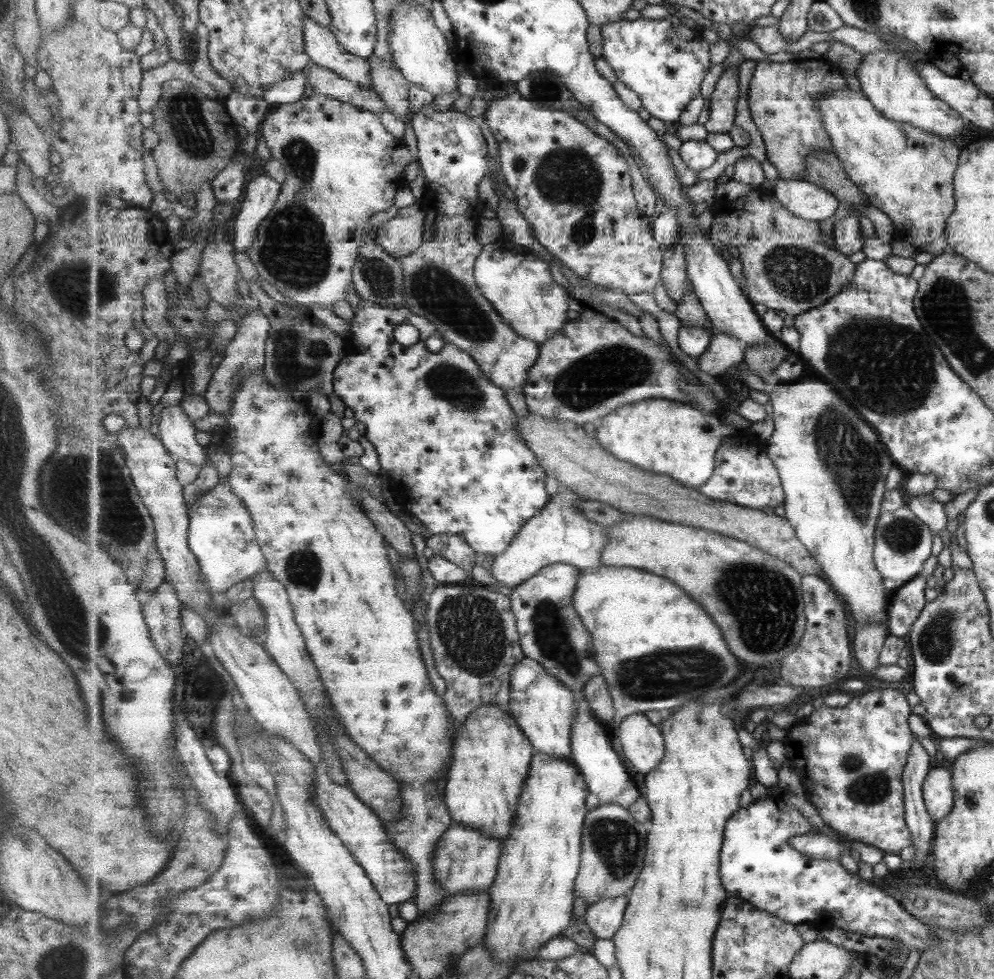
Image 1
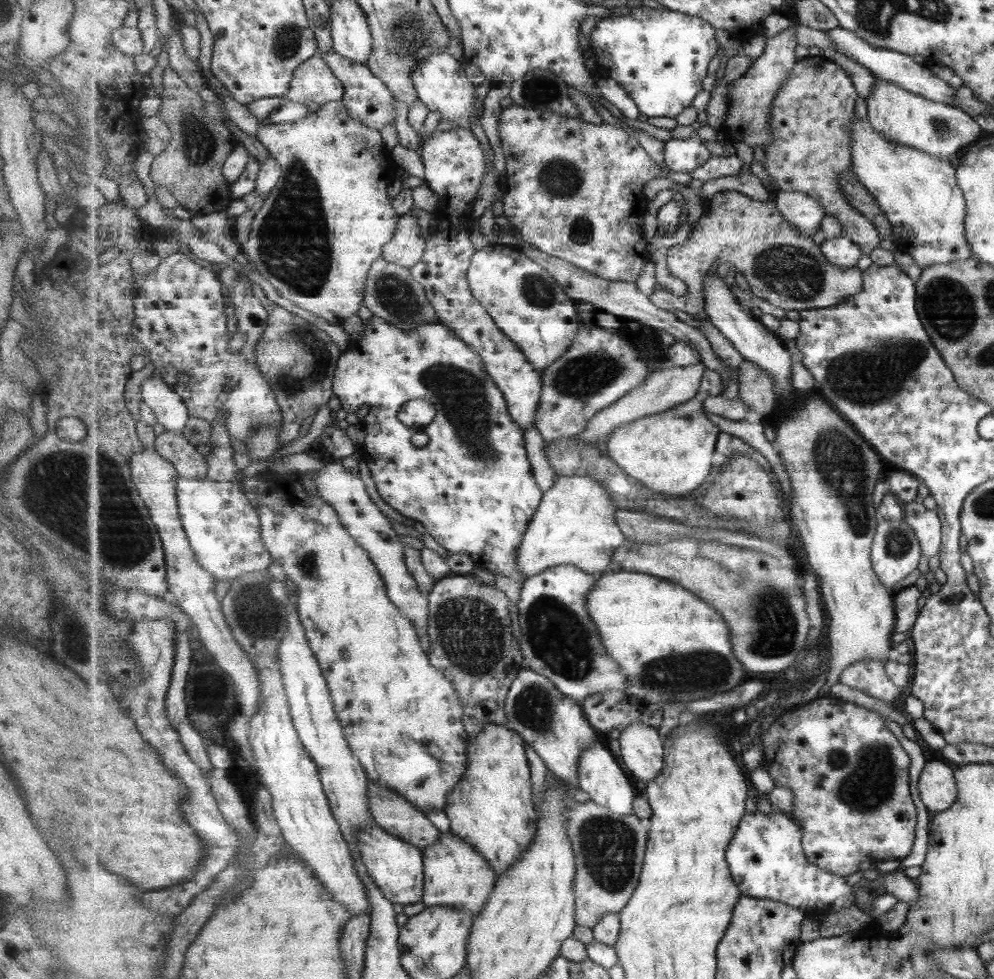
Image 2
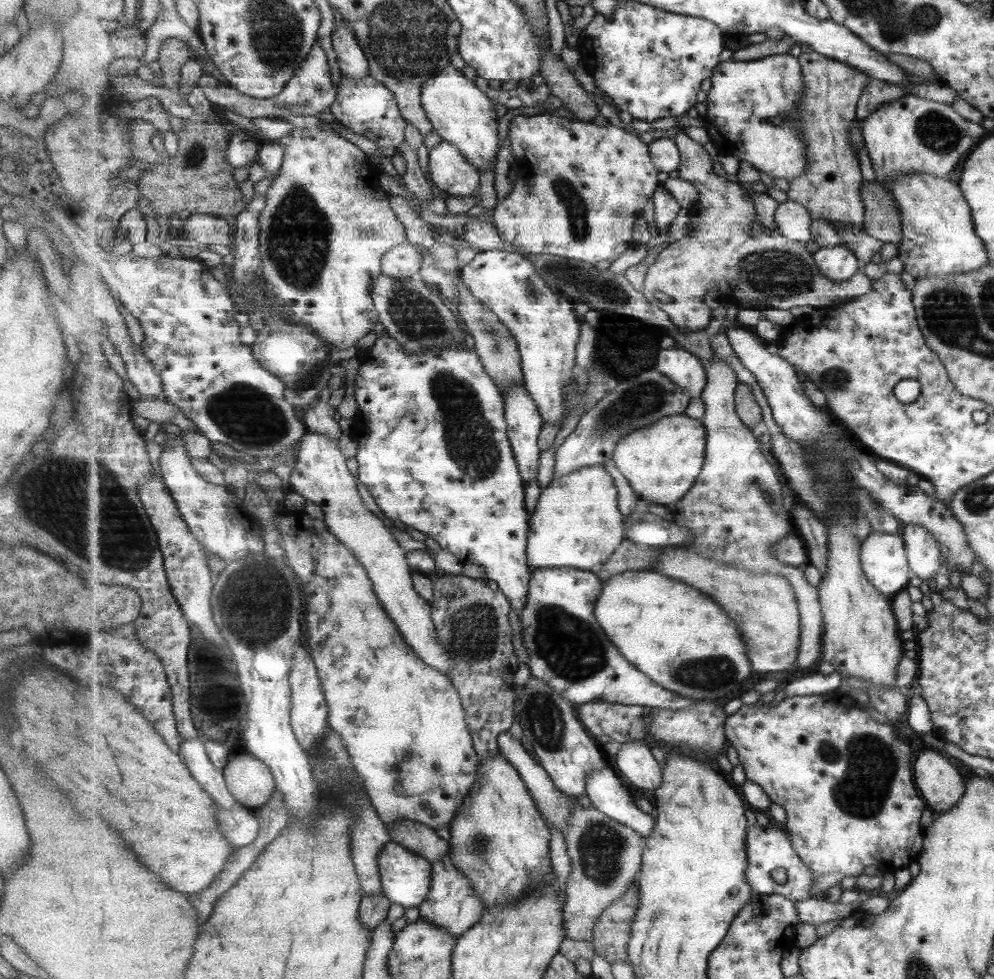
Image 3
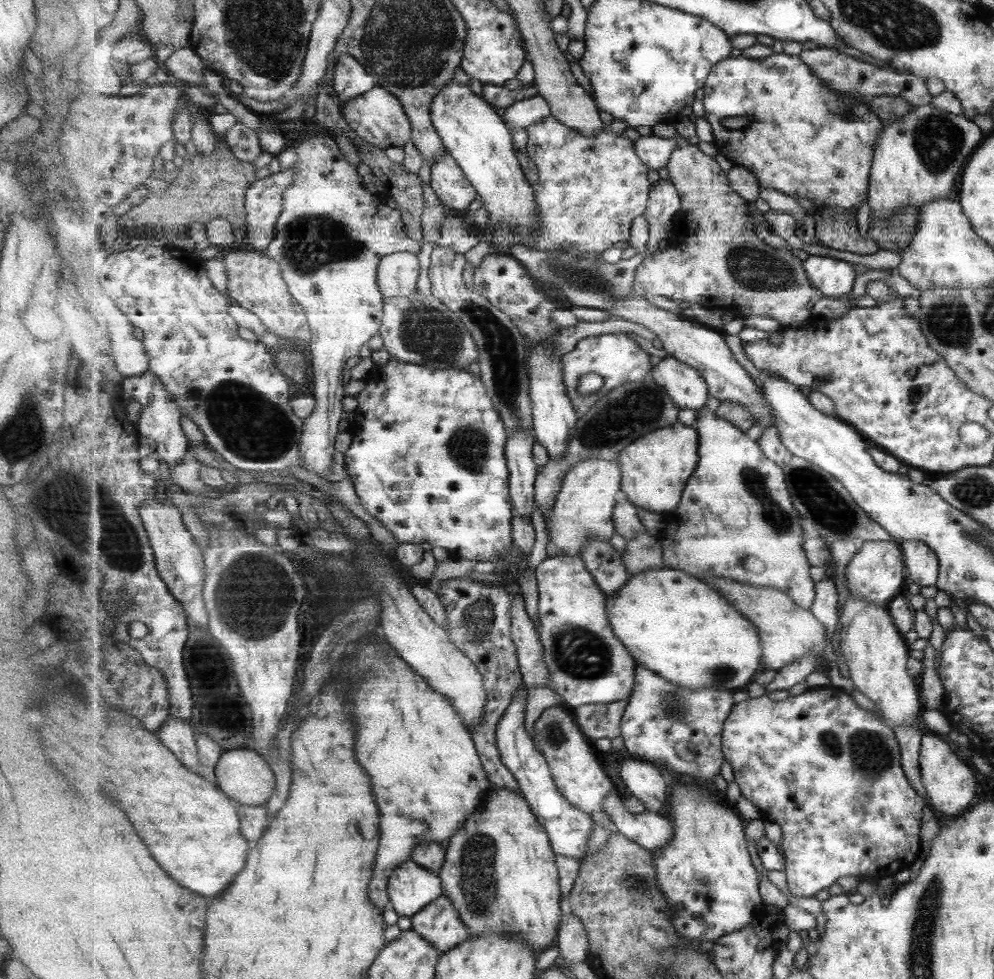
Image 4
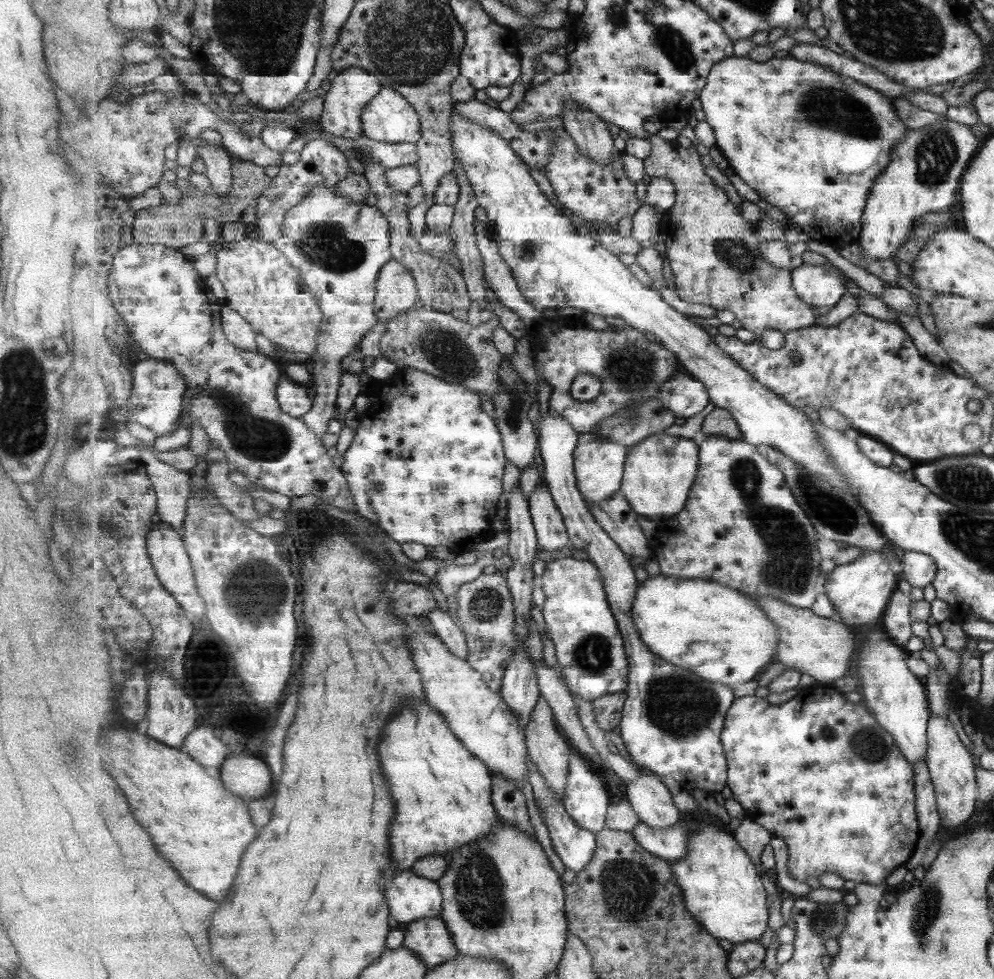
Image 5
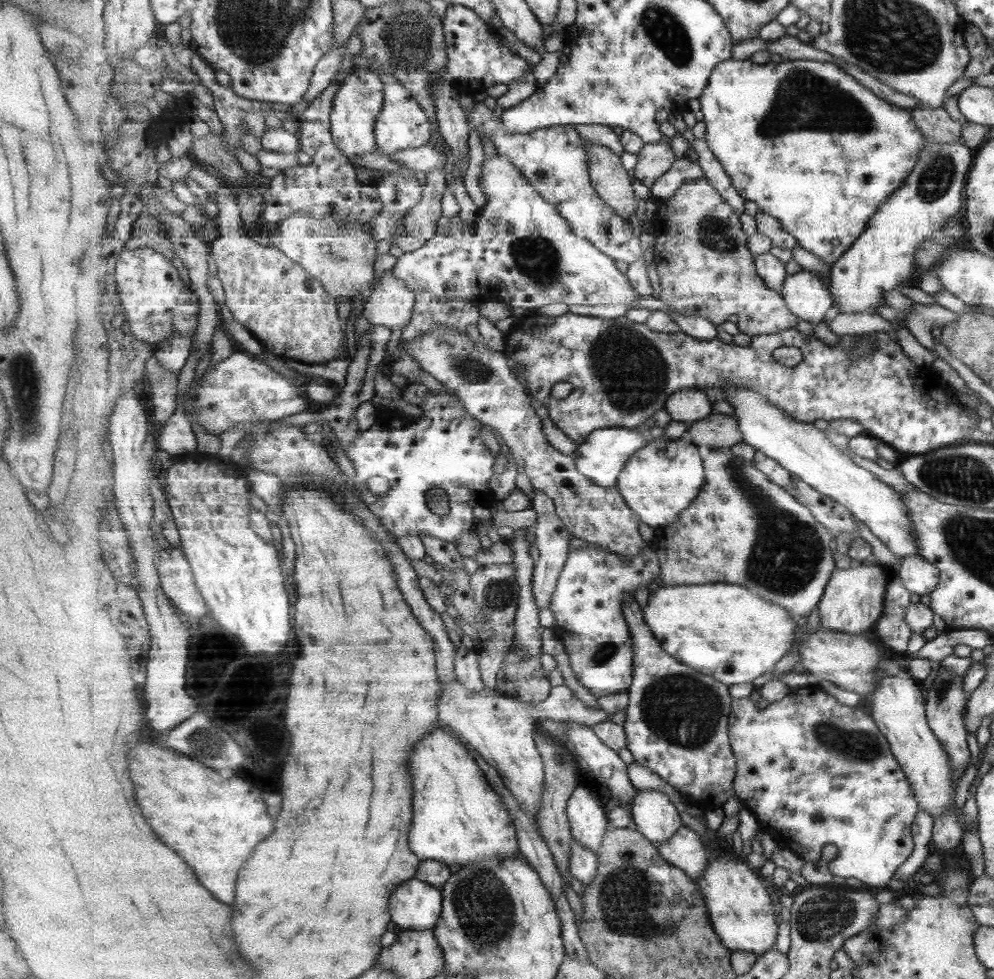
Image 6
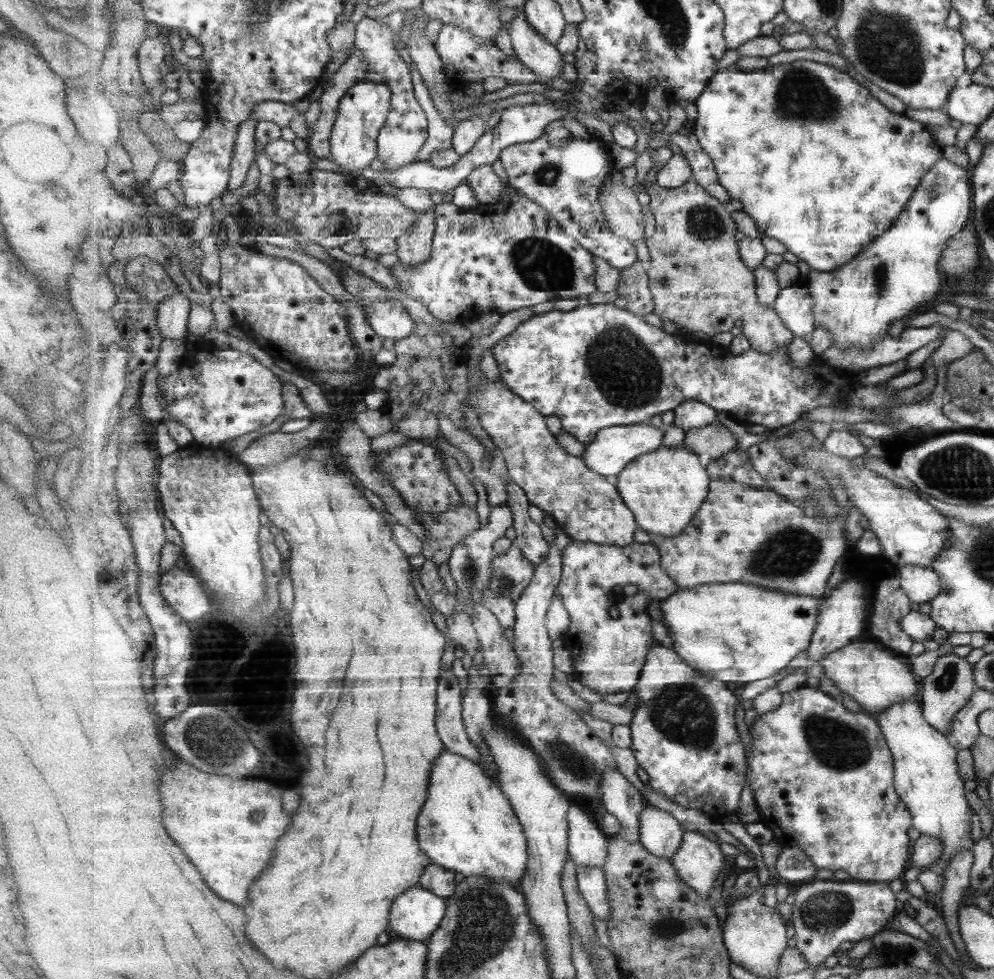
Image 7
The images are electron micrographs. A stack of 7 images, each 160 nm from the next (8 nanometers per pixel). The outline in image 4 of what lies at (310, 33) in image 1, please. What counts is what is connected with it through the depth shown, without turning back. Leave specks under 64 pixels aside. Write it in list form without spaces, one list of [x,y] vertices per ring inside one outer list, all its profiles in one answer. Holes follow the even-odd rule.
[[[377,86],[372,91],[346,102],[342,111],[352,130],[371,146],[385,151],[391,147],[404,148],[412,142],[413,125],[404,109],[404,104],[386,88]]]

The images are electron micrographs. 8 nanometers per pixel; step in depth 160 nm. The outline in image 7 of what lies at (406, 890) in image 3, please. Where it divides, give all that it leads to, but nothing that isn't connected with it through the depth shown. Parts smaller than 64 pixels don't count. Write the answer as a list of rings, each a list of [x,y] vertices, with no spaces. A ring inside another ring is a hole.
[[[419,885],[395,900],[390,927],[399,938],[428,942],[447,911],[448,900]]]

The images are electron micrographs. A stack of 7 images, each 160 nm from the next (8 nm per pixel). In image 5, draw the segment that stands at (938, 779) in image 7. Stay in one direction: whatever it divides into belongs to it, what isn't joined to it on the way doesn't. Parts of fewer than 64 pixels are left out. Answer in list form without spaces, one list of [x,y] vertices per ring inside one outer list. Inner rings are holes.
[[[882,626],[873,629],[863,637],[863,645],[858,647],[857,661],[861,681],[859,689],[864,696],[864,702],[872,714],[880,721],[897,740],[897,748],[906,757],[910,765],[925,763],[928,742],[925,742],[925,722],[930,718],[930,708],[927,708],[925,690],[915,678],[915,674],[905,666],[905,652],[901,646],[893,644],[893,639]]]

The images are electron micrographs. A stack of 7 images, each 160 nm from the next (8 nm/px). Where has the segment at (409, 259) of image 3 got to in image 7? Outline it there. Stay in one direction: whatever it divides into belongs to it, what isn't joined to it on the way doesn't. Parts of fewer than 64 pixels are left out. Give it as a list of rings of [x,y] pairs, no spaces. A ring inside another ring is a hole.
[[[392,296],[390,300],[375,302],[375,304],[364,304],[358,301],[367,314],[373,330],[384,340],[397,342],[412,336],[417,322],[413,320],[411,313],[400,300]]]

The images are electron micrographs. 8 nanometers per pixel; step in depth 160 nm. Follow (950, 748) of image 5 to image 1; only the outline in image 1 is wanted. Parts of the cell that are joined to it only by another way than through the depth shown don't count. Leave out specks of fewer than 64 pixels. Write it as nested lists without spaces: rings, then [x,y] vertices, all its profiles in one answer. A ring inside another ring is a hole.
[[[933,767],[925,775],[923,786],[924,807],[934,823],[949,815],[954,803],[954,790],[951,788],[952,778],[942,767]]]

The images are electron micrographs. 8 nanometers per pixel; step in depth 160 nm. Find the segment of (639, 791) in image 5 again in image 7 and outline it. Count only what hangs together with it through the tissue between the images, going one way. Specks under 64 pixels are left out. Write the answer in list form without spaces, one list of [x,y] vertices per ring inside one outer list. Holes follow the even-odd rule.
[[[647,805],[641,814],[641,843],[657,857],[672,860],[684,844],[685,830],[671,814]]]

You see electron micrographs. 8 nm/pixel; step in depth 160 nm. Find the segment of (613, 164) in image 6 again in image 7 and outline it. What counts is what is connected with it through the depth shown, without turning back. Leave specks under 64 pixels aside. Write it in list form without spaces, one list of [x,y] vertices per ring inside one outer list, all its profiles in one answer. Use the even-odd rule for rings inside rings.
[[[614,169],[604,181],[600,201],[612,232],[637,244],[639,240],[647,240],[643,206],[639,204],[637,195],[623,179],[622,172]]]

